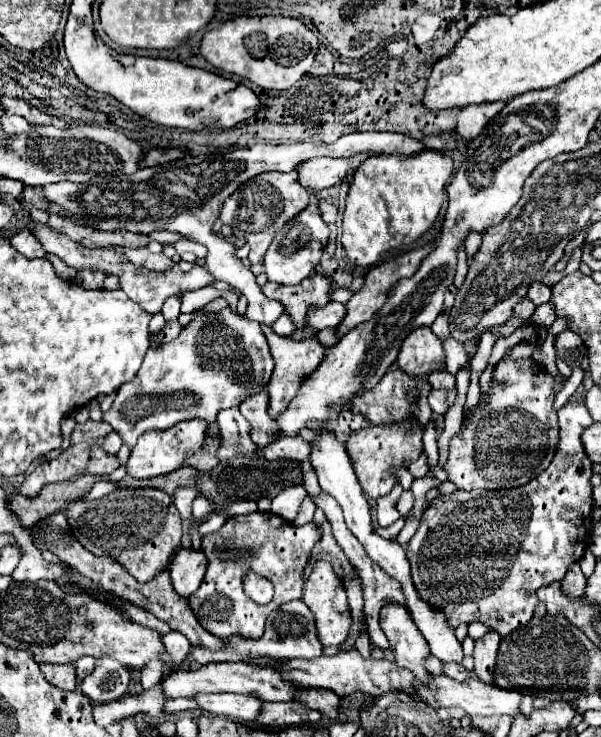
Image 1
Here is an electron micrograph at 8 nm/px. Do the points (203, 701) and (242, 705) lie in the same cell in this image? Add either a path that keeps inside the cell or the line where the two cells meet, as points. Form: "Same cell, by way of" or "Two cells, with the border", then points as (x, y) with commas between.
Same cell, by way of (222, 705)

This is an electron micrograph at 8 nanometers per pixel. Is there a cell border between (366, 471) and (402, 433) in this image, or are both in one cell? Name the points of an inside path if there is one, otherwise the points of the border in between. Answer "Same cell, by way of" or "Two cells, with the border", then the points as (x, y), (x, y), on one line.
Same cell, by way of (385, 452)

